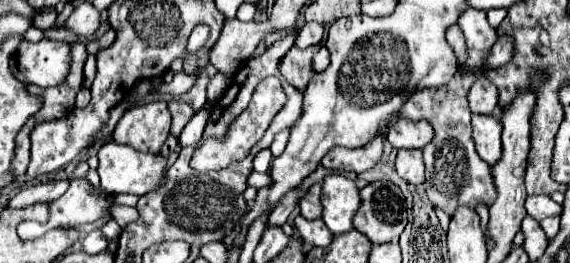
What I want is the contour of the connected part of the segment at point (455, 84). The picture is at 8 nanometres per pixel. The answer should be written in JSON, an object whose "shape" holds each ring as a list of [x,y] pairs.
{"shape":[[[454,76],[452,82],[448,82],[448,86],[440,86],[440,88],[432,88],[432,90],[418,90],[414,92],[408,102],[402,106],[400,114],[394,116],[390,120],[390,124],[396,120],[396,118],[410,118],[410,120],[428,120],[434,128],[434,138],[432,142],[424,148],[424,162],[426,162],[426,196],[428,200],[432,202],[432,208],[434,210],[442,210],[446,212],[450,218],[452,214],[456,214],[456,210],[460,206],[468,206],[472,210],[476,210],[476,206],[482,202],[486,206],[492,206],[492,202],[496,200],[496,186],[492,182],[492,170],[490,166],[476,154],[476,148],[474,148],[474,142],[472,142],[472,128],[470,128],[470,106],[468,106],[468,100],[466,100],[466,94],[470,90],[474,82],[474,76],[464,76],[464,78],[458,78]]]}

